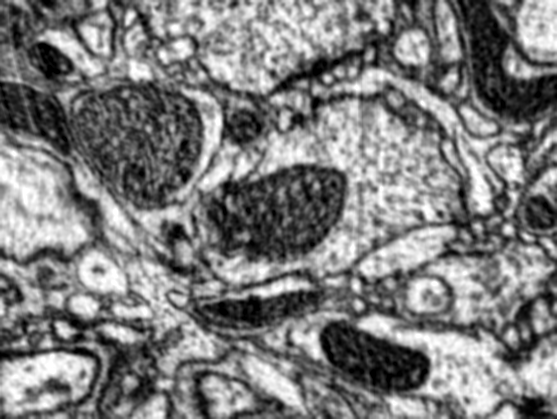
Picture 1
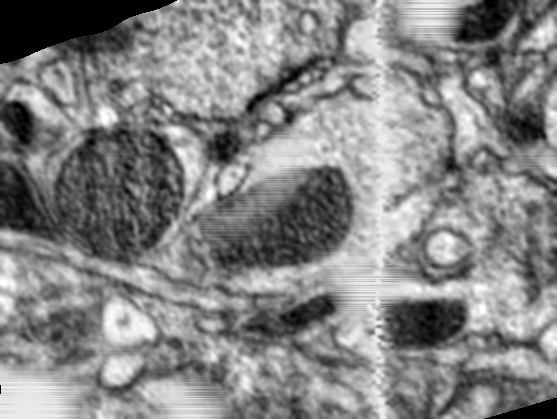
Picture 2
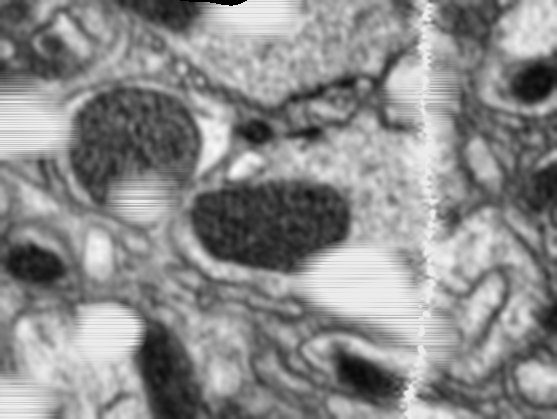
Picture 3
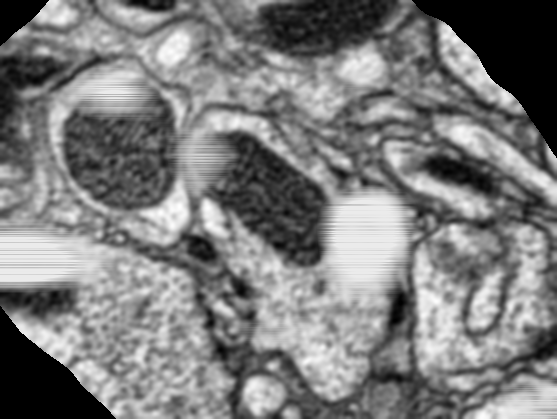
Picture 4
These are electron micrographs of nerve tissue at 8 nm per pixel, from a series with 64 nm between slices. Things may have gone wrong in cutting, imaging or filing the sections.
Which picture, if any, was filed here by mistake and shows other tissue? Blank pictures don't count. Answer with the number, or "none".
none

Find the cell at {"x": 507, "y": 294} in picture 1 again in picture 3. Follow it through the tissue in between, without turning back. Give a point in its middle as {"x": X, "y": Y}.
{"x": 481, "y": 242}

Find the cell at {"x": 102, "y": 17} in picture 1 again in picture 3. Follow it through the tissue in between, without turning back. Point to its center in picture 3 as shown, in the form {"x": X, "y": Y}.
{"x": 98, "y": 23}

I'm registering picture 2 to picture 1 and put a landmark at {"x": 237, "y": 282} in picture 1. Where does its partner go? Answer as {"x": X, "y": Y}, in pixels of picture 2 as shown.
{"x": 266, "y": 290}

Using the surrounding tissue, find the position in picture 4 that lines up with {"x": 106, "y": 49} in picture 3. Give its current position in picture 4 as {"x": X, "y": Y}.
{"x": 33, "y": 190}

